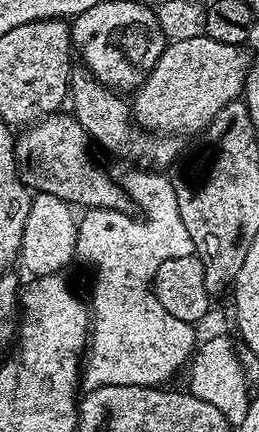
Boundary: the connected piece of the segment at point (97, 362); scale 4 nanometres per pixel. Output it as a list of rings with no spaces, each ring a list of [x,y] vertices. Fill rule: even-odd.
[[[139,167],[121,184],[130,200],[139,204],[143,217],[130,217],[130,212],[122,209],[87,209],[84,217],[78,218],[75,252],[81,258],[87,257],[95,268],[95,278],[91,281],[91,301],[89,297],[89,344],[85,350],[85,368],[81,373],[81,385],[90,391],[102,385],[150,385],[163,387],[167,380],[186,366],[197,346],[195,325],[181,319],[173,319],[157,299],[153,288],[155,272],[165,259],[181,259],[194,254],[193,239],[181,223],[181,211],[177,207],[175,181],[163,176],[162,172]]]

